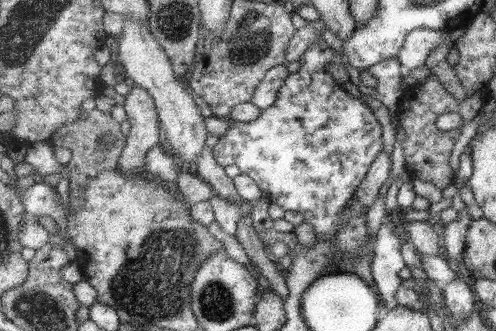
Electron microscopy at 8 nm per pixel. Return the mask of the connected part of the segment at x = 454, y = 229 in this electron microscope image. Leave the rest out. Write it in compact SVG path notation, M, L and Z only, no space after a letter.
M469 208L467 210L461 210L461 212L458 212L458 216L453 222L440 227L443 240L444 240L444 246L443 246L443 254L447 257L454 265L461 268L466 274L467 272L464 270L464 260L463 260L463 254L465 254L465 248L466 248L466 238L467 233L469 232L469 225L471 225L471 221L473 219L471 218L471 215L469 214Z

